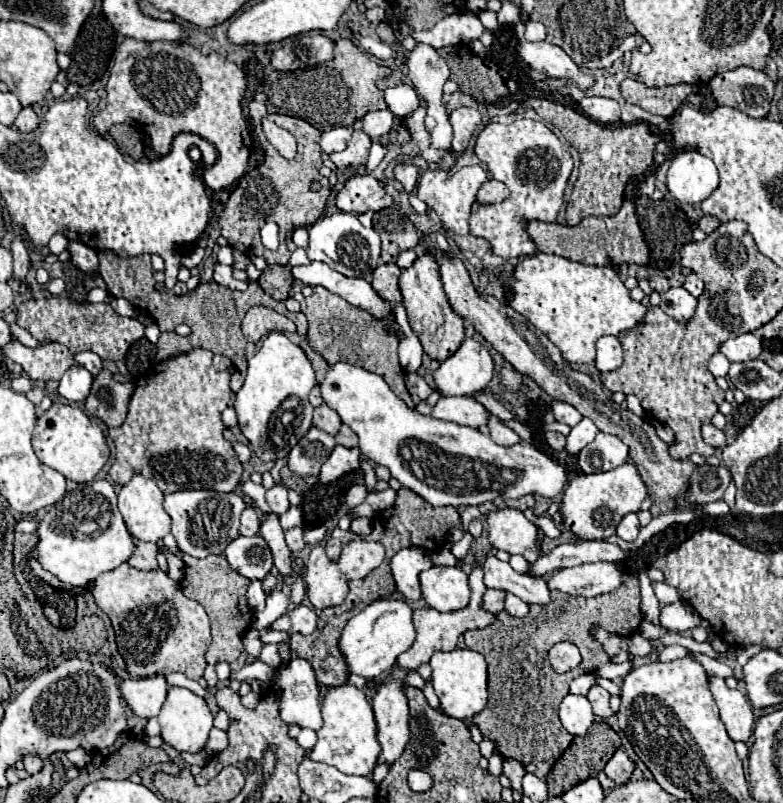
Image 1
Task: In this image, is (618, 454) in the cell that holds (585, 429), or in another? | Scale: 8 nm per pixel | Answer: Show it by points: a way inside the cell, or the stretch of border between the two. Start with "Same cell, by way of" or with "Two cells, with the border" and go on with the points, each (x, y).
Two cells, with the border (575, 457), (584, 446), (593, 442), (598, 432), (601, 431)

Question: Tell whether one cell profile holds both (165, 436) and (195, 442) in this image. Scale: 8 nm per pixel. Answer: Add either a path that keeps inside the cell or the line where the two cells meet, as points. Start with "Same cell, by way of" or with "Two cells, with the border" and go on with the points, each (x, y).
Same cell, by way of (180, 438)

